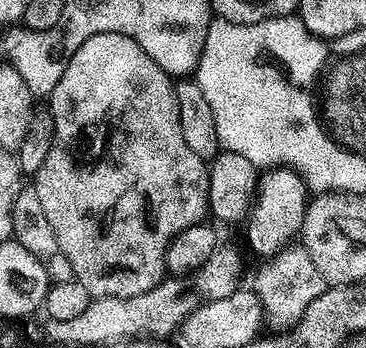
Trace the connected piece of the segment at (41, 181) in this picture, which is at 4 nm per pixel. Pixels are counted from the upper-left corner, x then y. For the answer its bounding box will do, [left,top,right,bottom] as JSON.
[35,33,209,297]

